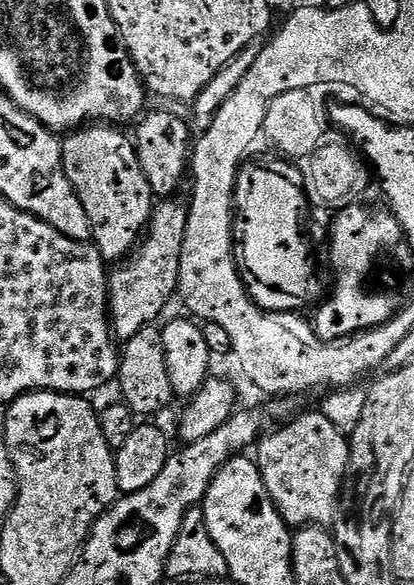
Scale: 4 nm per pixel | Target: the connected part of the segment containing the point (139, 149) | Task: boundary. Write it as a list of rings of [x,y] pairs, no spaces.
[[[160,109],[157,113],[145,112],[135,126],[134,144],[138,163],[150,183],[153,198],[172,197],[180,188],[185,188],[190,173],[190,154],[194,148],[194,133],[189,122],[176,113]]]

